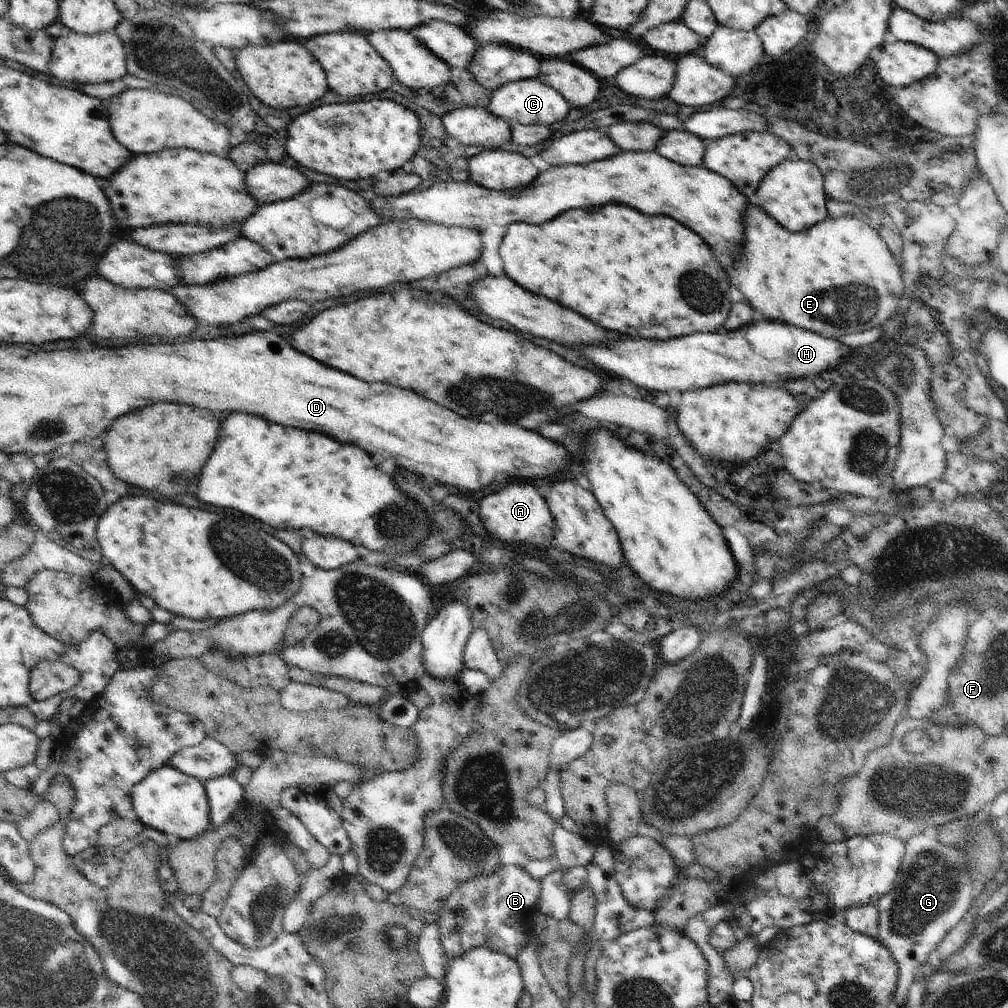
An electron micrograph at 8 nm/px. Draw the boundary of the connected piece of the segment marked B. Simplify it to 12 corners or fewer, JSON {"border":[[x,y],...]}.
{"border":[[499,866],[439,910],[450,959],[527,945],[541,879]]}

